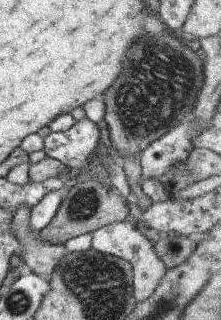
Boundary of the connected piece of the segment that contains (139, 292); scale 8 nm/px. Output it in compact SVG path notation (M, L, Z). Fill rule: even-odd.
M119 221L98 228L92 232L92 247L95 252L114 256L127 262L133 267L133 292L137 302L146 300L156 290L156 286L162 282L167 269L156 256L156 252L148 238L140 232L138 223L130 224L127 221Z

